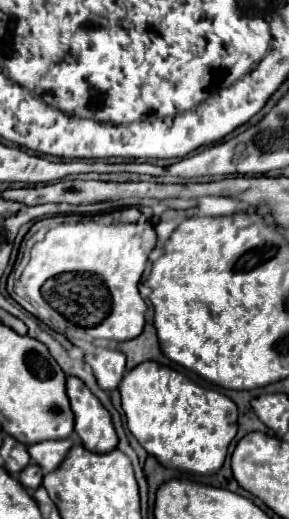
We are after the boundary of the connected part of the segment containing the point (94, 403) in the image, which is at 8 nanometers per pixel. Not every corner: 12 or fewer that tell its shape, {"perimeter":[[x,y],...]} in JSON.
{"perimeter":[[76,376],[66,392],[84,448],[106,454],[118,436],[110,412]]}

